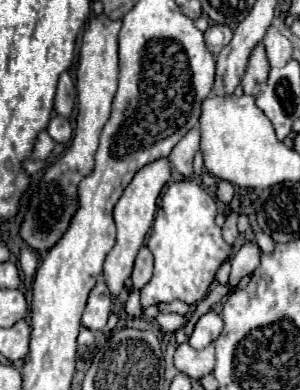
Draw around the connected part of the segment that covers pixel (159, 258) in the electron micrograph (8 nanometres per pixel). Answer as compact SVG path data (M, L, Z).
M182 180L168 186L148 238L148 248L154 254L154 274L140 290L142 308L172 300L196 304L206 296L216 270L234 254L234 246L222 240L222 230L216 226L216 214L216 200L196 182Z

